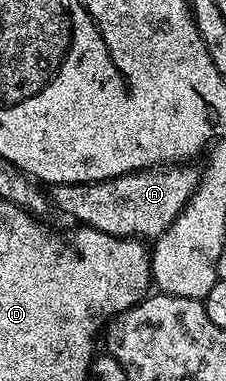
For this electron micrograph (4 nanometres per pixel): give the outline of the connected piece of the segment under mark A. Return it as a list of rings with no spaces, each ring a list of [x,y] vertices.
[[[175,163],[156,169],[141,169],[139,173],[129,173],[113,177],[107,181],[97,181],[96,183],[60,183],[51,185],[48,189],[48,201],[54,205],[66,217],[78,221],[79,226],[96,231],[104,231],[113,237],[132,237],[139,239],[156,239],[180,215],[180,211],[186,205],[186,200],[194,194],[194,188],[199,183],[200,173],[193,169],[190,163]]]

